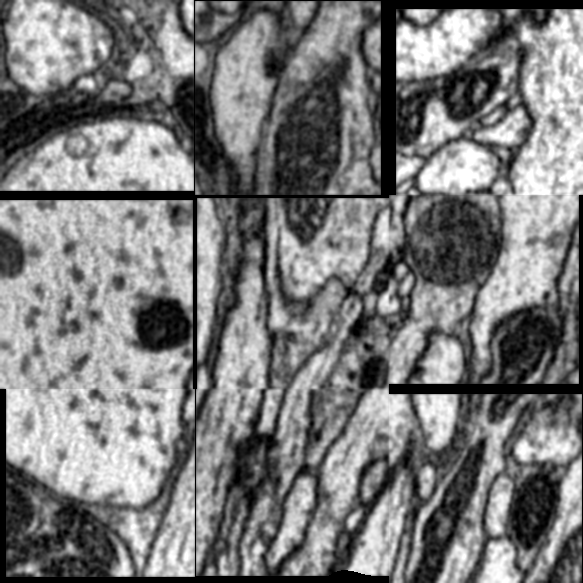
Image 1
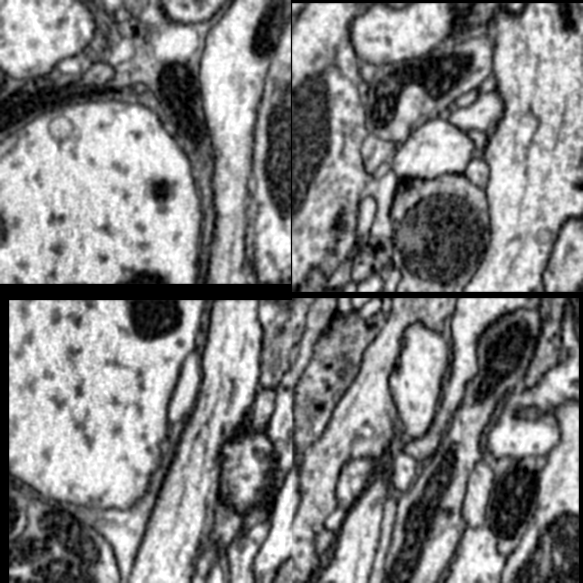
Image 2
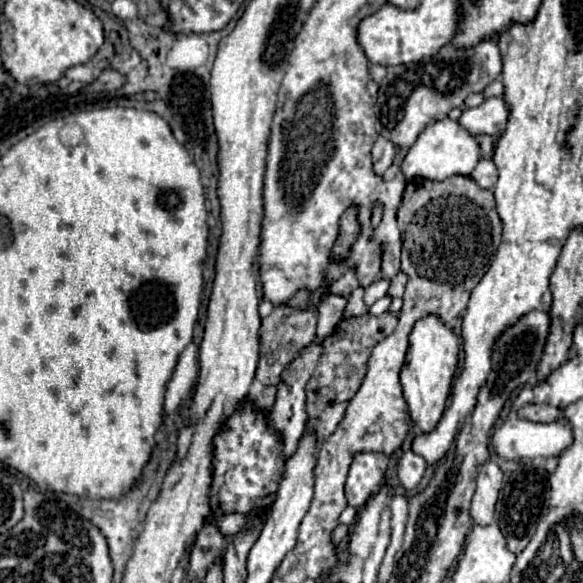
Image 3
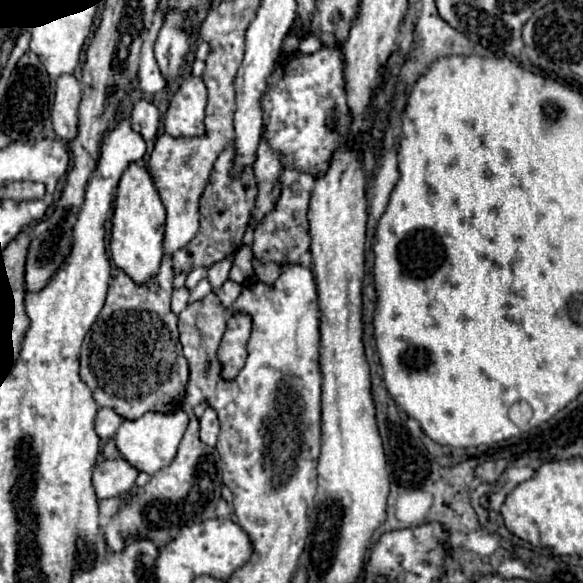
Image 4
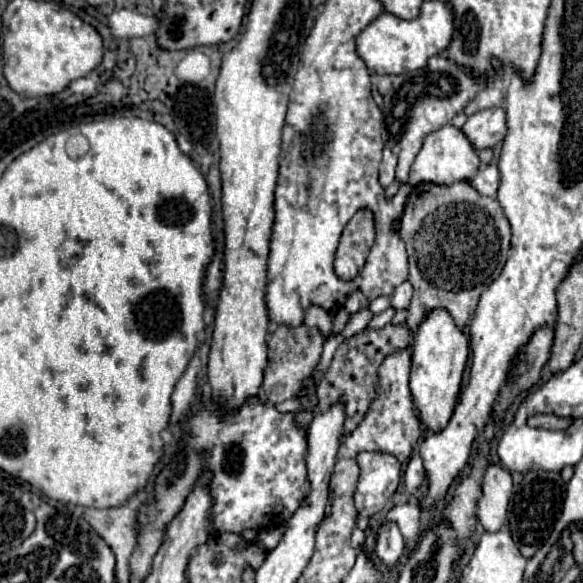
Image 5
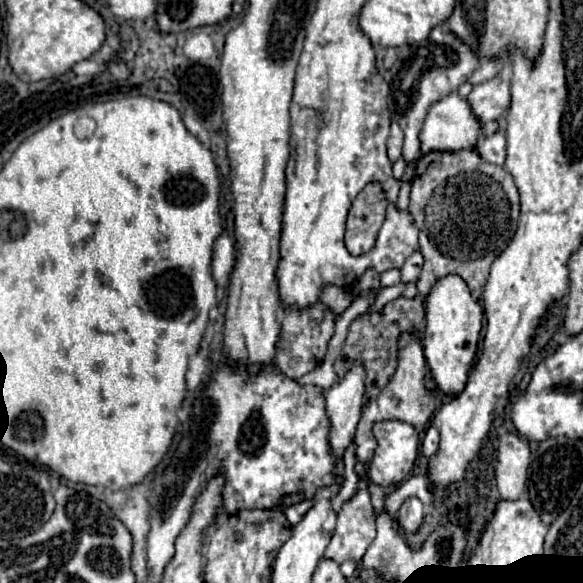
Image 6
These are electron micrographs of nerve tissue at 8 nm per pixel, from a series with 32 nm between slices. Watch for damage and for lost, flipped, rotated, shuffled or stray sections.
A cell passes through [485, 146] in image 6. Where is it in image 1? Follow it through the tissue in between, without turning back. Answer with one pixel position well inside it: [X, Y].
[501, 190]

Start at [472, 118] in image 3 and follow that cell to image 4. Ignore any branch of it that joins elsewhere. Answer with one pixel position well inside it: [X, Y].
[111, 477]

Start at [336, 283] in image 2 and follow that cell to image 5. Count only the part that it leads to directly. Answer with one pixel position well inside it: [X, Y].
[357, 303]

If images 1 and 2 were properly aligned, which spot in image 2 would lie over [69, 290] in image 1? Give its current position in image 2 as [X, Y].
[53, 265]

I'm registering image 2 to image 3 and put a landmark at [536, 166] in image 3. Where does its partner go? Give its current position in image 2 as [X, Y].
[526, 164]

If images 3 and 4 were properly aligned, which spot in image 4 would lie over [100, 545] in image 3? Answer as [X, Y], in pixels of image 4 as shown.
[442, 8]

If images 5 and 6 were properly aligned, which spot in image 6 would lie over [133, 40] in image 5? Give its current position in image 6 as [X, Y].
[137, 20]

